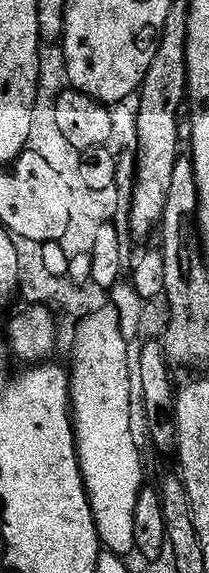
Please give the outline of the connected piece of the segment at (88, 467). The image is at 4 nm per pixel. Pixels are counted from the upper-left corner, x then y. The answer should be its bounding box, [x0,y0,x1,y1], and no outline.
[68,308,144,554]

